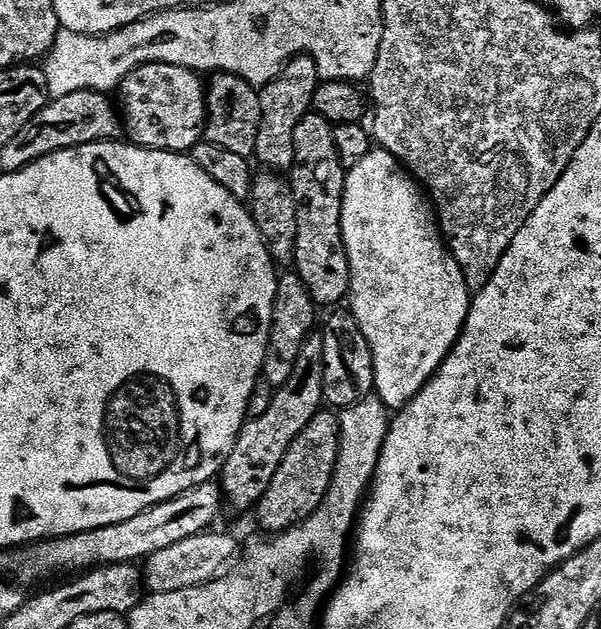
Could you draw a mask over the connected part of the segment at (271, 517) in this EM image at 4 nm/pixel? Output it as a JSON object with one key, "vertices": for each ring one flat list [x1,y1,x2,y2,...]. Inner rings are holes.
{"vertices":[[322,408,311,424,307,424,307,428,295,436,291,448,287,448,287,456,283,456,283,464,279,464,279,472,275,472,275,480,271,480,267,492,263,492,255,507,257,522,265,529,262,531,266,535,290,530,307,520,307,516,314,514,319,504,323,504,329,494,340,443,341,419,329,408]]}

